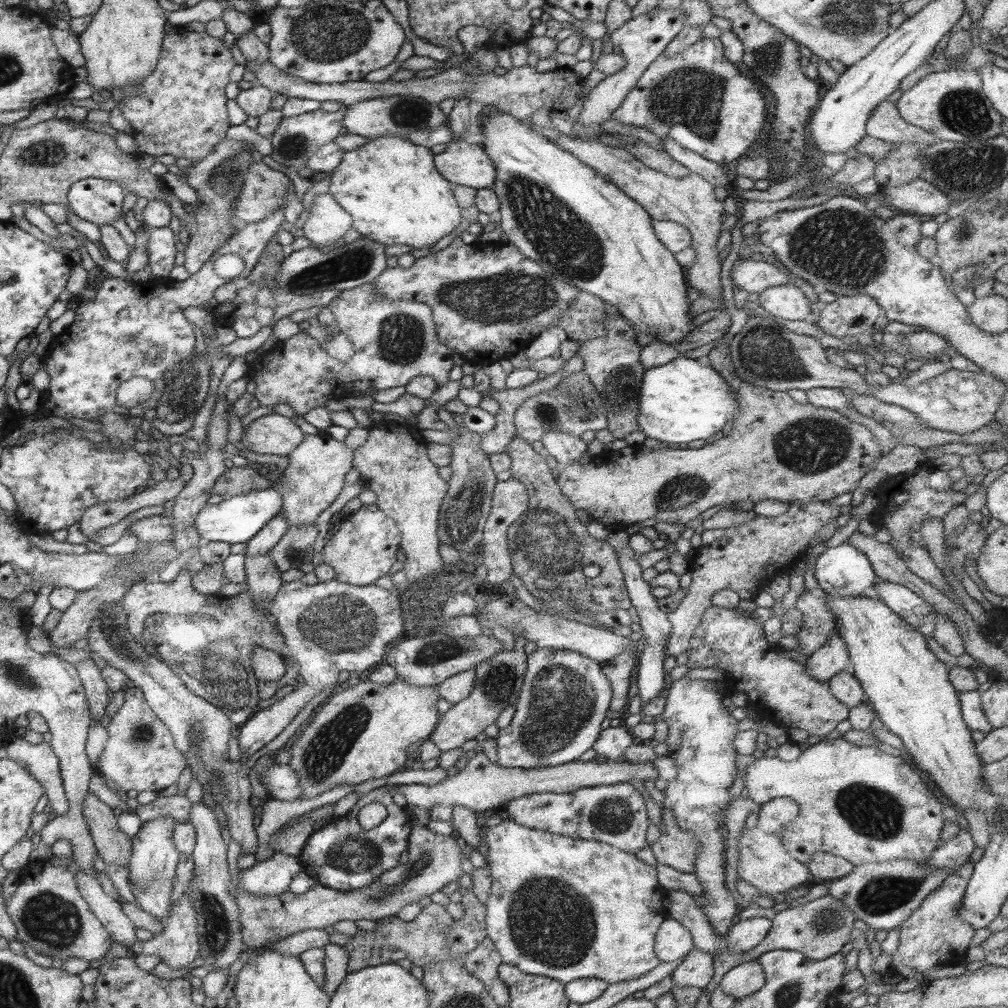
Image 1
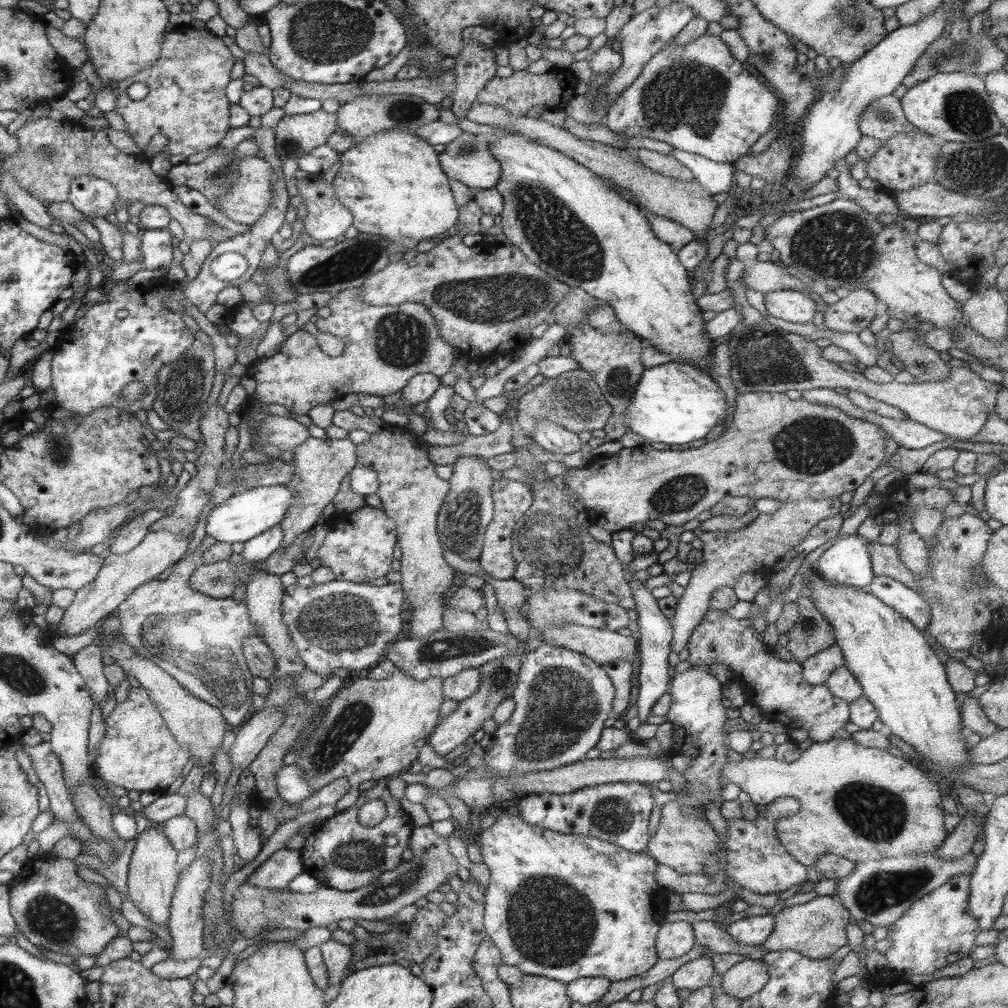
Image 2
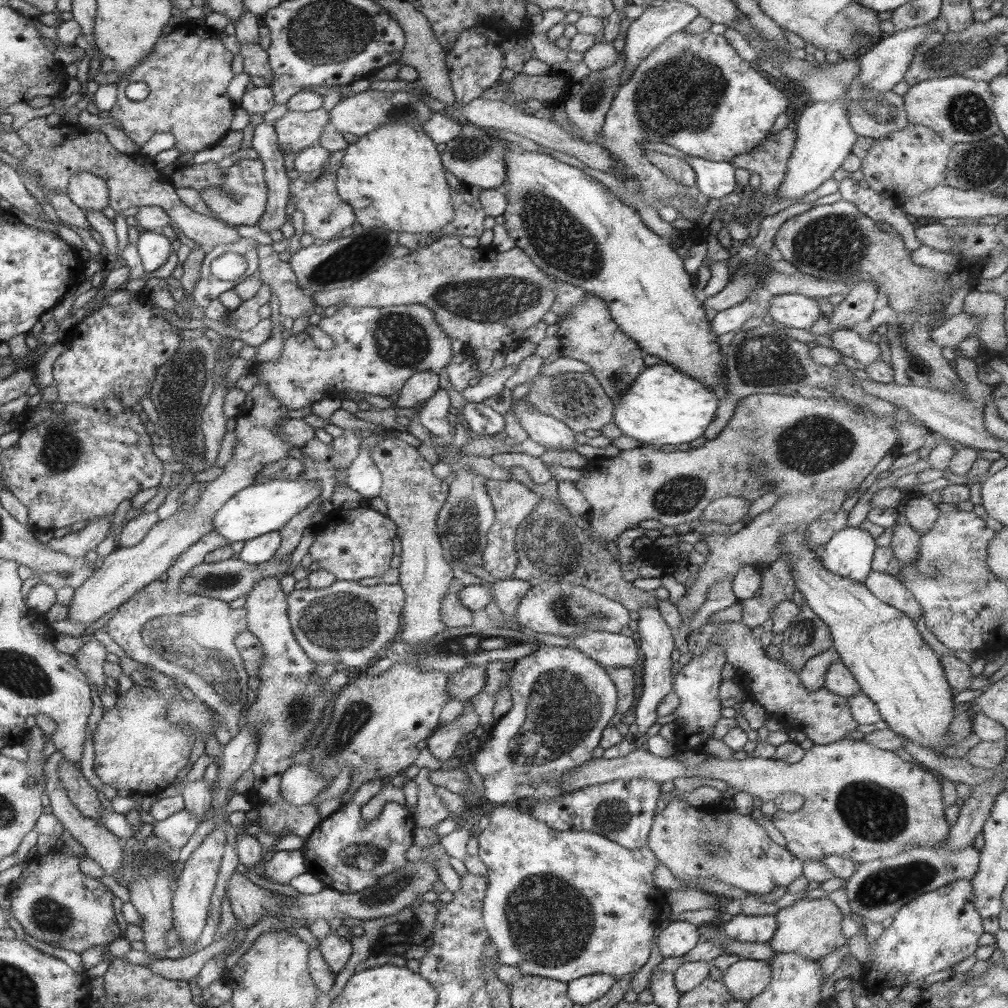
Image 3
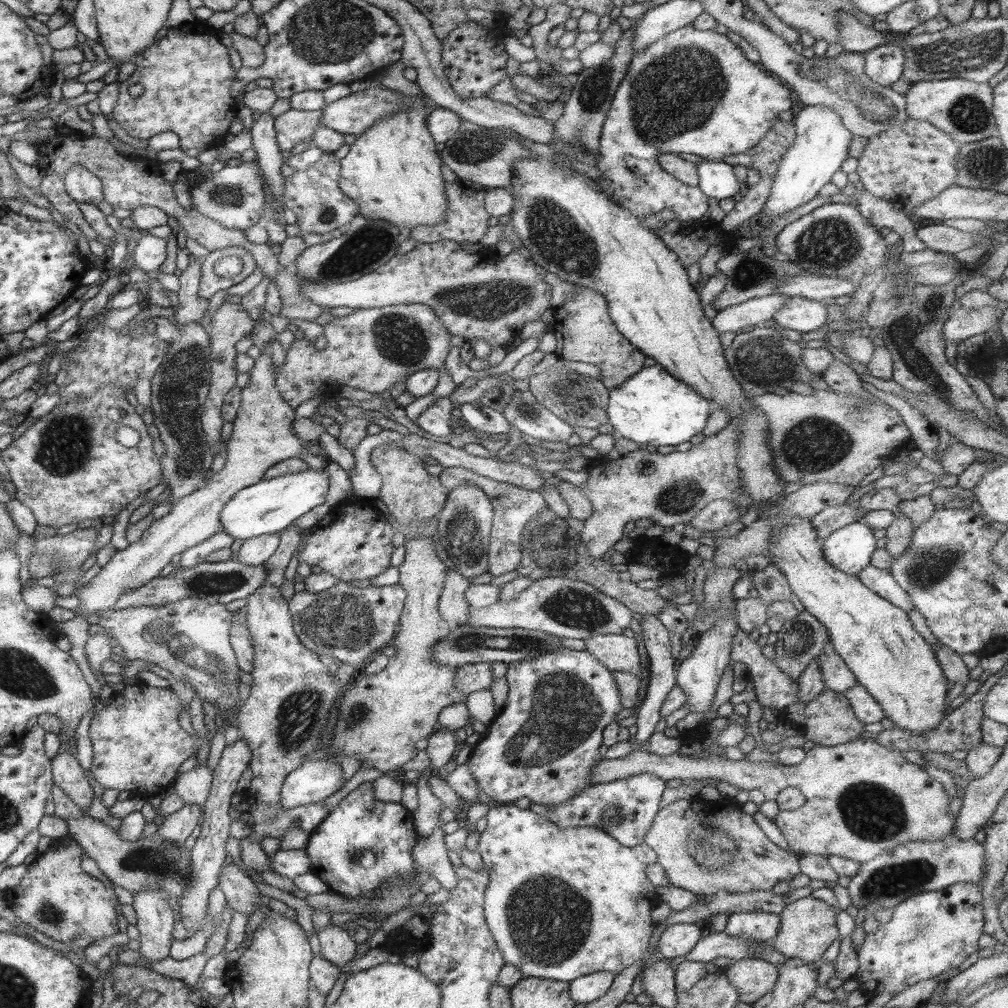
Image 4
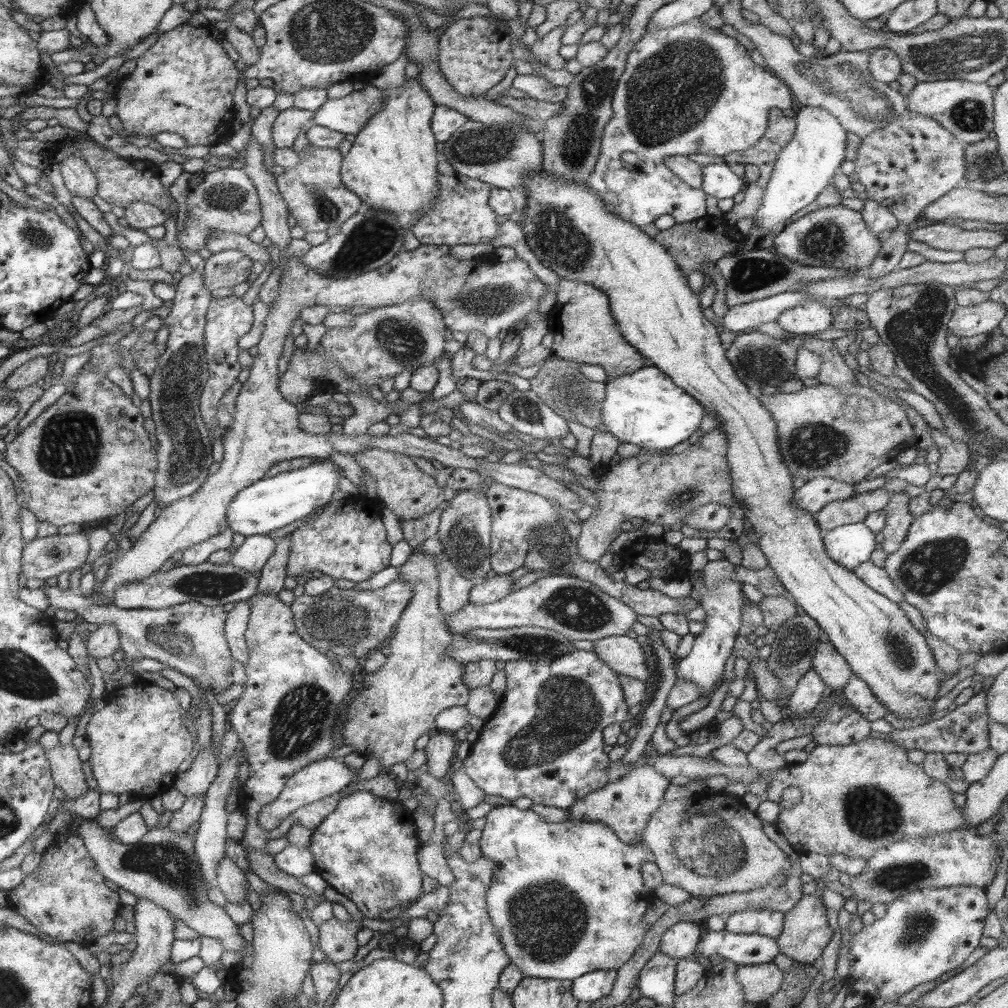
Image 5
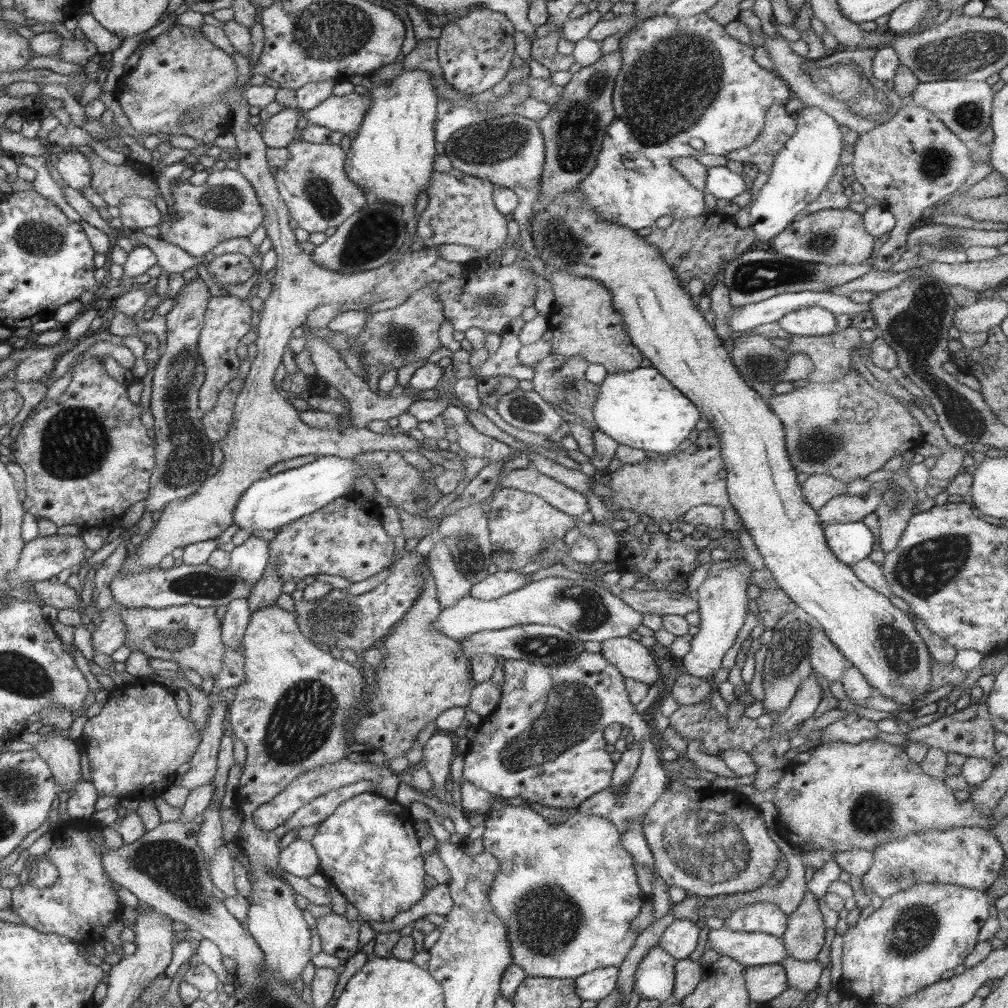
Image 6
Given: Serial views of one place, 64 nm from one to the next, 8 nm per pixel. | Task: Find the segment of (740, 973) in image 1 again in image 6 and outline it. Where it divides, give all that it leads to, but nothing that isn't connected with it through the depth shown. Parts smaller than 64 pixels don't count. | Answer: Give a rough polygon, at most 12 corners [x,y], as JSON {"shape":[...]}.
{"shape":[[781,964],[749,966],[749,1002],[765,1006],[787,988]]}

